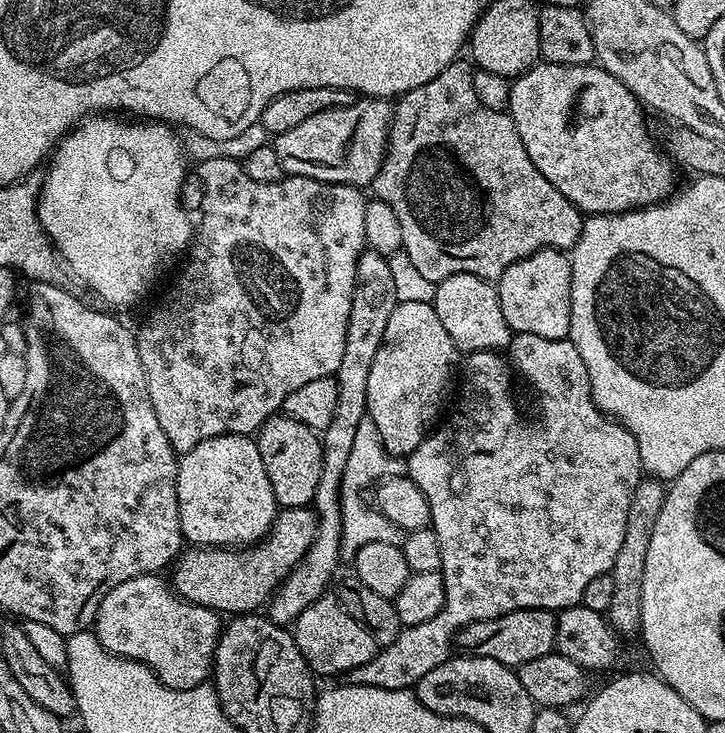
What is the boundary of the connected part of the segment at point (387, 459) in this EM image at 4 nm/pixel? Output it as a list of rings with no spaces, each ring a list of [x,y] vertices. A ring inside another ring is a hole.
[[[364,419],[354,433],[354,447],[350,449],[350,459],[346,462],[346,470],[342,474],[340,487],[340,509],[342,510],[342,534],[340,535],[340,558],[344,562],[355,561],[358,550],[362,546],[370,546],[370,542],[390,542],[403,545],[406,533],[390,518],[377,510],[375,503],[364,501],[364,491],[385,480],[387,476],[405,475],[406,464],[403,459],[390,455],[382,446],[382,438],[378,434],[378,426],[374,422]]]

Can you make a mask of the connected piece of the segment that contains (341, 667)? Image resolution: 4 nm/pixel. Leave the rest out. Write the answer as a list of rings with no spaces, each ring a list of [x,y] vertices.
[[[325,594],[310,602],[310,606],[306,606],[306,610],[302,610],[302,614],[298,614],[296,621],[290,625],[290,631],[303,658],[320,678],[343,677],[358,666],[366,666],[366,662],[370,662],[378,650],[370,630],[359,624],[334,594]]]

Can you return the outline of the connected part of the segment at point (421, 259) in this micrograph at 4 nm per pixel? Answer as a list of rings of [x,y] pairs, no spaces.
[[[464,58],[453,60],[450,66],[446,66],[446,70],[442,70],[442,74],[430,78],[430,82],[404,93],[395,101],[392,109],[392,125],[388,131],[388,148],[384,152],[384,161],[378,174],[372,179],[370,188],[371,191],[376,191],[373,192],[375,199],[386,202],[386,206],[394,209],[398,223],[402,226],[402,242],[404,243],[402,251],[410,256],[410,261],[414,262],[415,269],[423,277],[439,282],[454,274],[474,274],[483,280],[496,282],[511,264],[538,250],[543,248],[571,250],[582,234],[585,217],[580,209],[574,207],[553,184],[546,182],[542,170],[538,170],[538,166],[530,162],[530,154],[526,154],[526,146],[522,146],[522,138],[518,138],[518,130],[511,116],[507,112],[490,110],[487,106],[482,106],[482,102],[478,102],[478,97],[474,95],[474,78],[472,77],[474,68],[467,59],[465,60]]]

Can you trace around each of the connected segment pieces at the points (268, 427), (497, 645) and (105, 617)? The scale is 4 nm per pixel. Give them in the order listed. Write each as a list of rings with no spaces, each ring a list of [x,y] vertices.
[[[283,414],[269,418],[263,424],[254,439],[258,446],[258,454],[262,454],[262,466],[266,466],[266,478],[270,478],[270,490],[274,490],[274,498],[280,508],[306,508],[314,498],[314,490],[318,490],[318,477],[322,475],[322,446],[320,436],[305,424],[290,419]]]
[[[519,608],[510,614],[498,618],[488,618],[482,622],[470,622],[470,626],[461,628],[458,644],[470,656],[494,658],[515,670],[521,664],[534,662],[534,658],[549,656],[556,646],[557,613],[547,608]]]
[[[160,574],[135,576],[122,582],[122,586],[114,586],[114,590],[102,598],[94,625],[98,642],[106,651],[146,665],[162,683],[174,690],[190,690],[205,683],[213,675],[215,648],[218,646],[221,629],[221,613],[192,604],[189,600],[181,600],[171,583]]]

